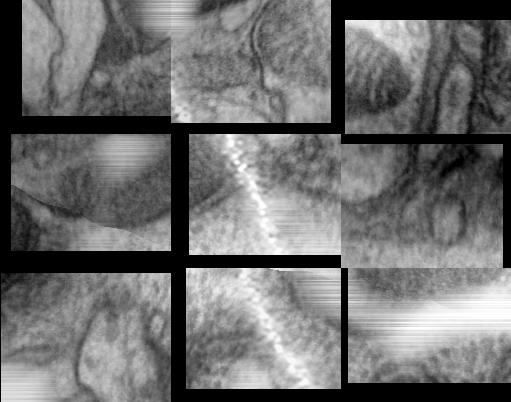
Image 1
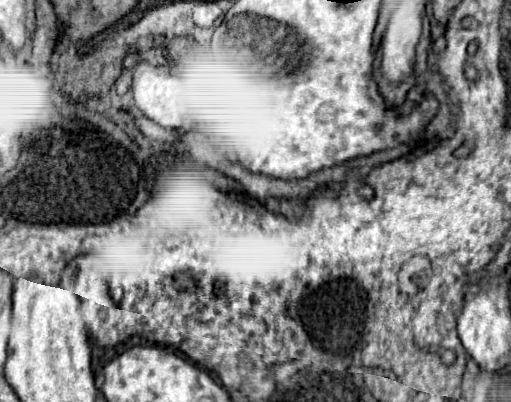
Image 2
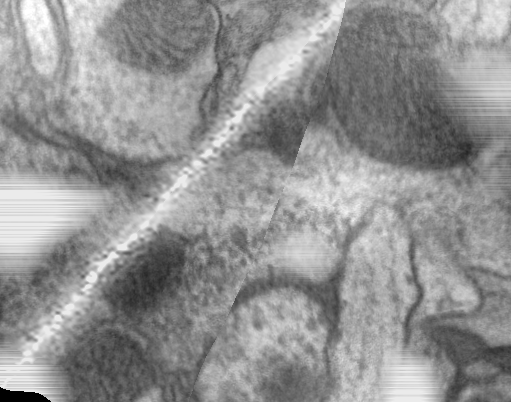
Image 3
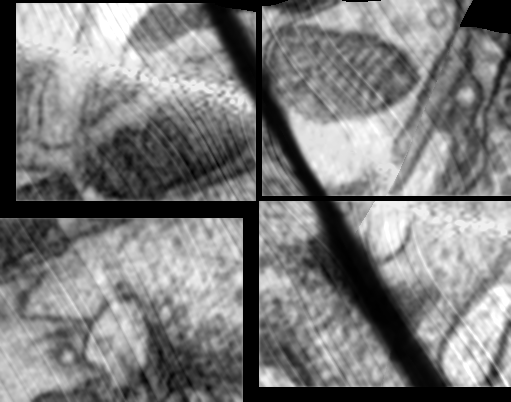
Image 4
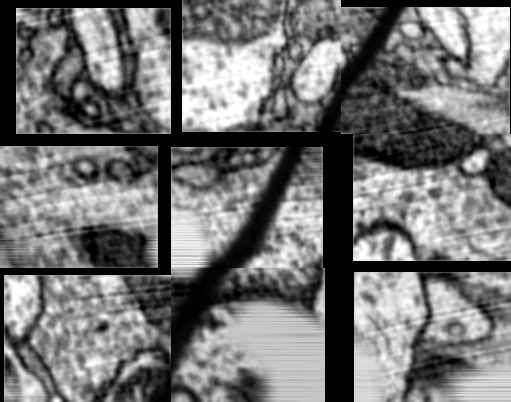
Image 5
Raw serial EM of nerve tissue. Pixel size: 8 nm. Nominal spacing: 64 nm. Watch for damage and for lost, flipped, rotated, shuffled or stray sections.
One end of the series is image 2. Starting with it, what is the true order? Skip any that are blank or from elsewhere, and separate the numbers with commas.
2, 3, 5, 1, 4

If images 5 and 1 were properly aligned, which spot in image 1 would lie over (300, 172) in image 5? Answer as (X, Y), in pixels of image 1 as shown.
(221, 206)

